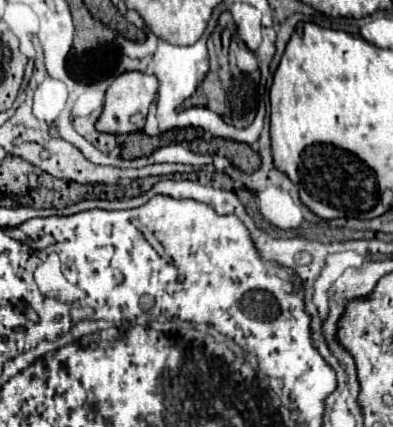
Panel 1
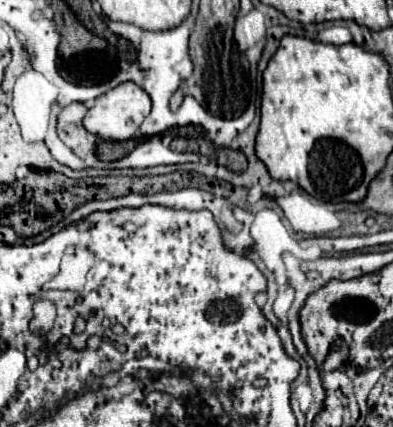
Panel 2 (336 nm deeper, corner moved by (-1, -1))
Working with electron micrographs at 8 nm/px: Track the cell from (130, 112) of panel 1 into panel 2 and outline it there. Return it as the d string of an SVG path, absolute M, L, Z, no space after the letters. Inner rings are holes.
M125 81L119 87L115 87L113 91L107 91L105 95L95 99L95 105L87 111L83 125L89 133L99 135L101 139L111 139L111 141L125 141L135 137L135 133L139 131L143 119L149 115L151 111L151 99L149 95L133 81Z

